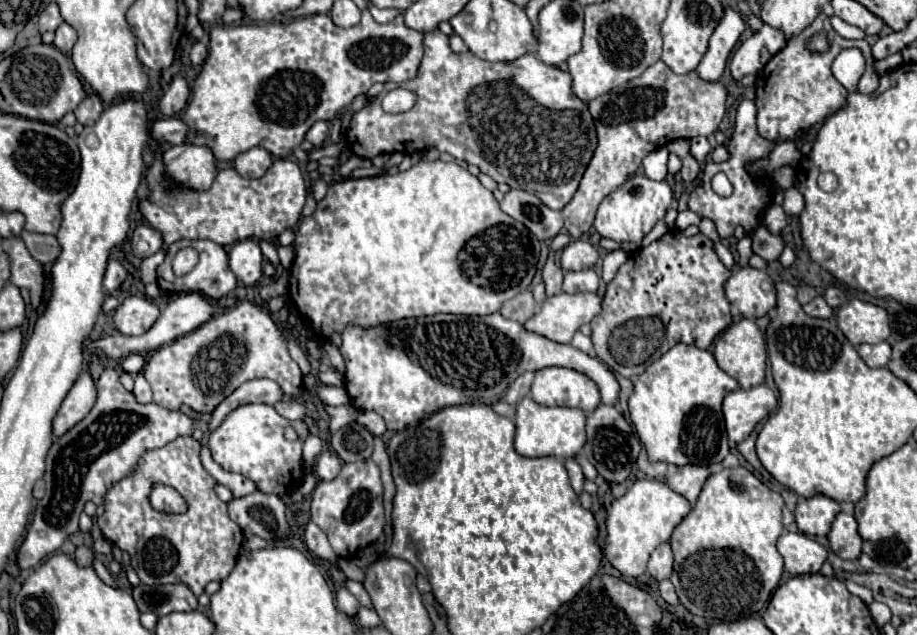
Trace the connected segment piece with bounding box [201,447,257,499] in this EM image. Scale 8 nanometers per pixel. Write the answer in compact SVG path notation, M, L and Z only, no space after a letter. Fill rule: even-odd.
M207 447L201 449L201 461L203 461L203 467L211 473L211 477L213 477L217 483L225 485L225 487L233 493L235 499L237 499L237 497L245 497L245 495L257 491L257 487L255 487L247 477L243 477L243 475L239 475L239 473L223 471L223 469L211 459L211 453L209 453Z

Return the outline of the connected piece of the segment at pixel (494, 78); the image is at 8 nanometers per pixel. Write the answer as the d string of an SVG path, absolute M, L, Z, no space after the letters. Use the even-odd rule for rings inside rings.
M439 29L423 35L423 47L425 51L417 77L413 81L399 83L399 87L417 93L415 107L399 115L385 113L381 109L381 99L385 91L379 93L375 99L369 101L367 107L351 117L351 125L347 131L347 143L351 151L359 157L373 159L381 153L415 153L427 147L435 147L441 153L453 155L455 159L475 163L485 175L493 177L497 183L507 183L511 189L535 193L549 209L563 209L575 195L579 181L597 149L597 131L593 117L587 109L587 103L575 97L571 89L571 75L557 67L545 65L533 53L523 55L511 63L483 61L471 51L453 53L449 47L449 37L443 35ZM541 147L551 149L541 153Z

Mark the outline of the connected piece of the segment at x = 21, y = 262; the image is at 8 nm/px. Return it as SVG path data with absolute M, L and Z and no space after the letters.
M21 237L3 239L3 251L9 255L11 283L29 289L31 307L37 307L43 295L43 265L29 255Z

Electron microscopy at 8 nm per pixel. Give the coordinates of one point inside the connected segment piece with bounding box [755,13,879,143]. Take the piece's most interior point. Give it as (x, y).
(796, 89)

